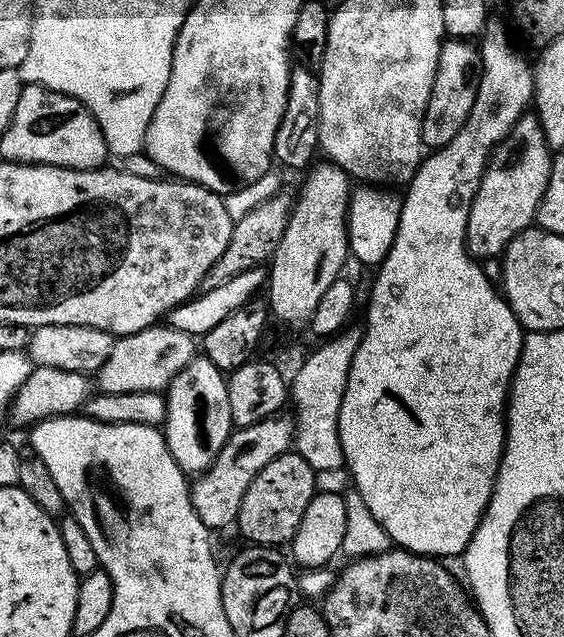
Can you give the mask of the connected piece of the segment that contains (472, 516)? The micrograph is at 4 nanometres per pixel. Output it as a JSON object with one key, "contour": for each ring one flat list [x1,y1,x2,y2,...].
{"contour":[[490,18,485,24,485,30,479,39,483,73,479,81,479,93,475,93,475,105,471,105,471,117,451,137,445,147,436,148,426,154,407,184,407,192,401,200,401,216,399,217,398,231,394,235,394,243,390,251,376,268,377,276,373,279,373,288,369,291,369,308,365,311,365,323,361,333,361,343,355,349,354,359,351,361,350,371,347,373,346,391,343,393,342,404,339,405,338,433,342,445,344,466,353,474,352,486,359,497,363,499,371,516,389,535,390,540,398,548,414,551,417,555,430,557,446,557,445,555,460,556,467,549,475,529,481,524,483,513,491,501,493,482,499,469,501,454,505,448,505,409,509,397,509,382,517,368,521,356,521,340,523,328,515,313,505,302,504,294,485,276,480,262,469,254,465,247,465,230,467,229,467,213,471,209,471,201,481,183,481,174,489,164,489,157,493,150,511,133,513,126,521,120,522,115,530,110,535,99,533,85,532,62,525,60,525,55,513,44,509,31,497,20]]}

